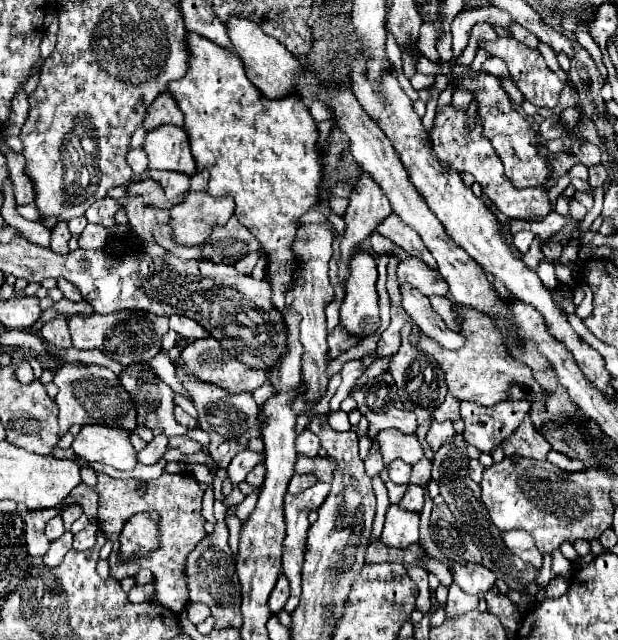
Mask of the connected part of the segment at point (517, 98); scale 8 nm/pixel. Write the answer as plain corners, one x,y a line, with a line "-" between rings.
501,79
501,85
503,85
503,89
507,91
507,95
511,97
511,103
513,103
513,107
515,107
515,109
517,109
517,107
521,107
521,105
525,103
523,93
513,85
513,81
509,81
509,79

